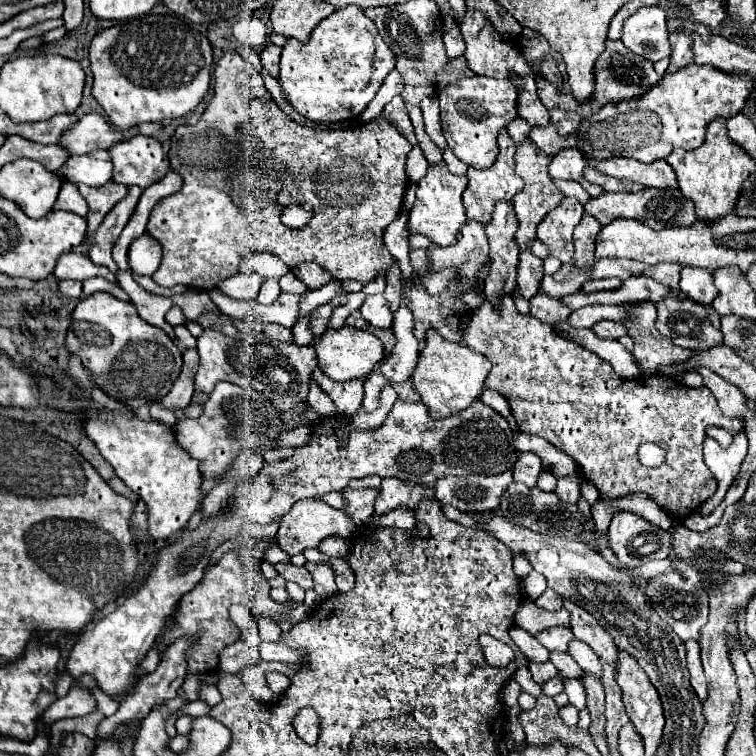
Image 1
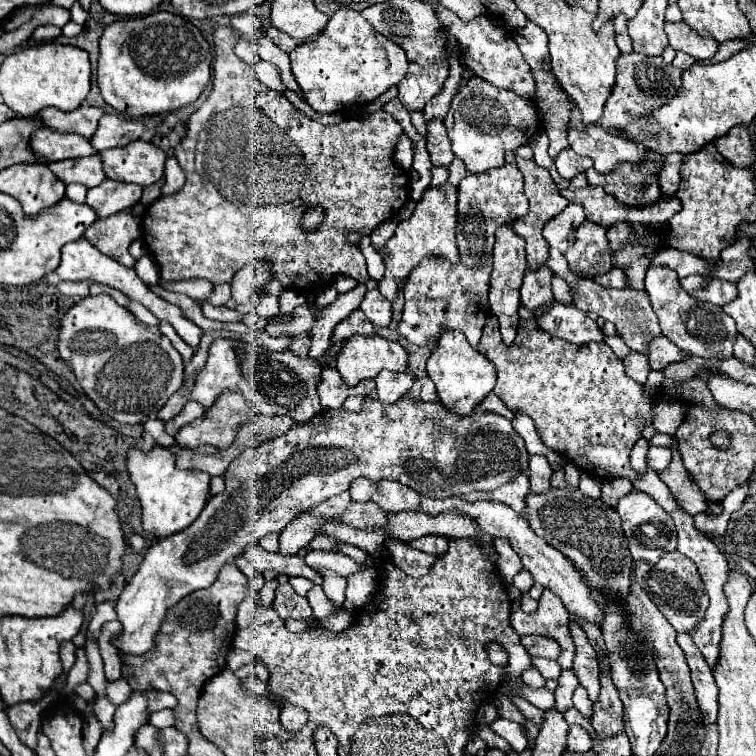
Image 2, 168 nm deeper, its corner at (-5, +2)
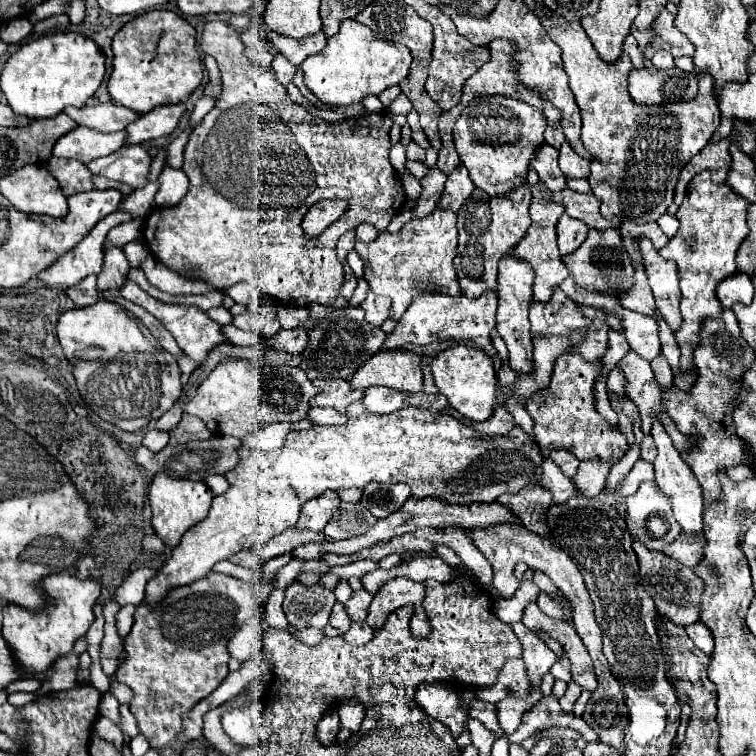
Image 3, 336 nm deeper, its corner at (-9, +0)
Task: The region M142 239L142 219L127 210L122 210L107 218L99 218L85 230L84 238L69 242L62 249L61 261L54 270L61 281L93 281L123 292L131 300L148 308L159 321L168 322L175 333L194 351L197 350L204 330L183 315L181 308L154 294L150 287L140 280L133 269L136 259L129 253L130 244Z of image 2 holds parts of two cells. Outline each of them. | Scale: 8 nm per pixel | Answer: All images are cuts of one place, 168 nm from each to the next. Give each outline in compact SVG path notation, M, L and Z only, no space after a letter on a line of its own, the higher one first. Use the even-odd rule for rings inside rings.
M127 210L99 218L85 230L84 239L100 252L125 267L134 267L136 259L129 253L130 244L142 239L142 219Z
M81 238L66 244L62 249L60 264L54 271L61 281L87 280L104 284L108 287L115 288L115 290L120 290L120 292L123 292L124 296L128 296L131 300L143 304L143 306L148 308L159 321L168 322L169 325L172 326L172 329L175 330L175 333L181 337L190 348L194 351L197 350L201 337L203 337L204 330L199 328L195 322L185 317L179 306L170 304L166 302L166 300L163 300L163 298L160 298L160 296L157 296L157 294L154 294L150 287L147 287L145 283L140 280L132 267L125 267L116 260L109 258L109 256L105 256L96 246L88 243L88 240Z

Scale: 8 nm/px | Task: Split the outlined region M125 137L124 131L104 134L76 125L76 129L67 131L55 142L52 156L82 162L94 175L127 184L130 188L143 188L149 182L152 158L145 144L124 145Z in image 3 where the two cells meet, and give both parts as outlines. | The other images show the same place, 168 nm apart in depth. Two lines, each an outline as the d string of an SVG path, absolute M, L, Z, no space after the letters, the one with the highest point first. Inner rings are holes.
M76 125L76 129L67 131L55 142L52 156L72 159L89 164L97 158L113 154L124 145L124 131L99 133L96 130Z
M145 144L123 145L113 154L97 158L86 166L94 175L139 189L150 178L152 158L147 151Z

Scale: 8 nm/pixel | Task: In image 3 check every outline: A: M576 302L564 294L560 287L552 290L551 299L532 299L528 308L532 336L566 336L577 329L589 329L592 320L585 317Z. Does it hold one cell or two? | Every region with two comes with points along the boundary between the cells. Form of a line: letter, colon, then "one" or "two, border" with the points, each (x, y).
A: one

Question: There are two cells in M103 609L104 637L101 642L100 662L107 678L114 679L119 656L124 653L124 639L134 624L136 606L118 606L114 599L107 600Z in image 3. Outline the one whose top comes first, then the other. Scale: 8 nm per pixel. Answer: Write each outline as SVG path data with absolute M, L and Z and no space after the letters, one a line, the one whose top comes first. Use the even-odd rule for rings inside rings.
M109 599L102 609L104 637L100 646L100 662L107 678L114 679L118 664L120 664L119 656L124 653L124 638L120 636L116 625L116 615L120 606L115 603L114 599Z
M128 605L122 606L117 612L116 615L116 625L122 638L126 638L126 634L131 632L131 628L134 624L134 613L136 606Z

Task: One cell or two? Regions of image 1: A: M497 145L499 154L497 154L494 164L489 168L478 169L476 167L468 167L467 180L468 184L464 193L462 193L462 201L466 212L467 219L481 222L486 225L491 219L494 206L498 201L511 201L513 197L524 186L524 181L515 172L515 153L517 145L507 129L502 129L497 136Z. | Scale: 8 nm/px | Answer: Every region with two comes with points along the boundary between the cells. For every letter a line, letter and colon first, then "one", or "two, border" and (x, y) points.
A: one

